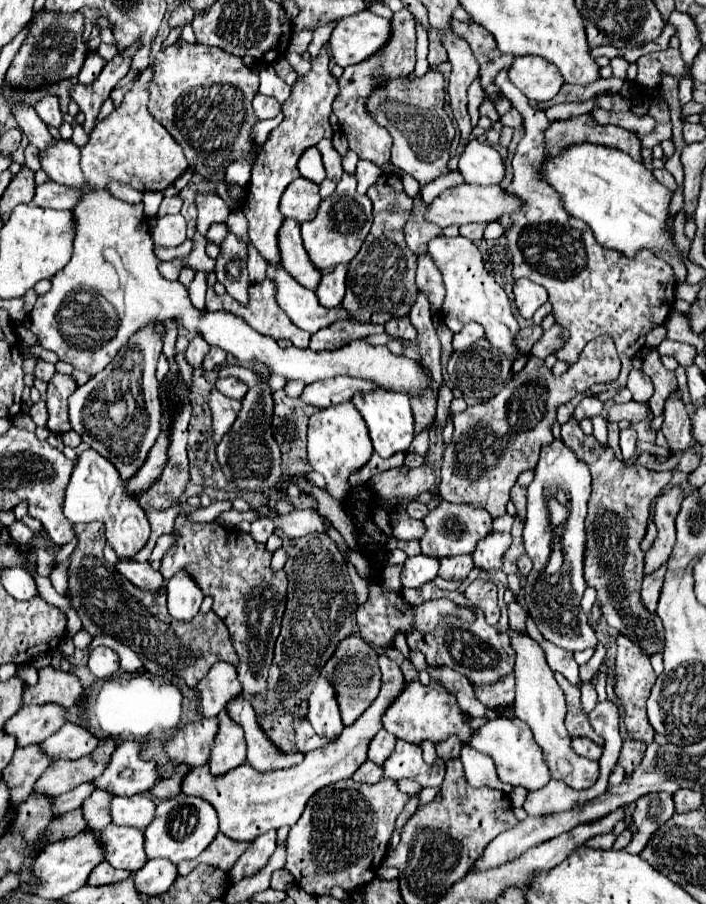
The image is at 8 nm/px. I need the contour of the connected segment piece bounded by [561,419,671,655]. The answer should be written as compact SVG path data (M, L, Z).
M575 419L561 427L561 441L587 463L593 489L589 497L587 513L587 551L585 551L585 581L597 591L597 603L601 603L603 619L609 627L617 629L621 635L637 643L647 655L661 653L665 645L665 633L661 631L661 619L649 613L641 603L641 583L643 583L643 551L639 547L645 537L647 519L651 513L651 501L661 493L671 481L671 471L649 471L641 465L625 467L613 455L613 449L601 447L591 435L585 435Z

